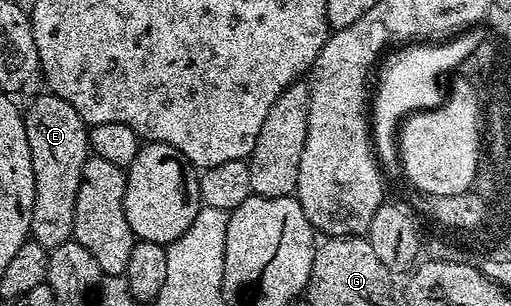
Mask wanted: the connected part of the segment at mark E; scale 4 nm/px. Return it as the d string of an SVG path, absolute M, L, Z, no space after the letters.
M42 91L42 96L37 96L29 104L29 109L24 109L23 115L25 118L25 129L27 130L27 146L31 146L31 166L35 174L35 198L33 199L33 213L31 214L31 226L29 234L32 240L39 242L39 246L47 249L52 249L55 246L63 246L63 242L73 239L73 227L75 226L75 198L79 194L79 182L83 178L83 166L89 161L89 128L86 125L82 116L77 113L75 106L71 106L71 102L63 102L63 98L54 96L52 92Z

